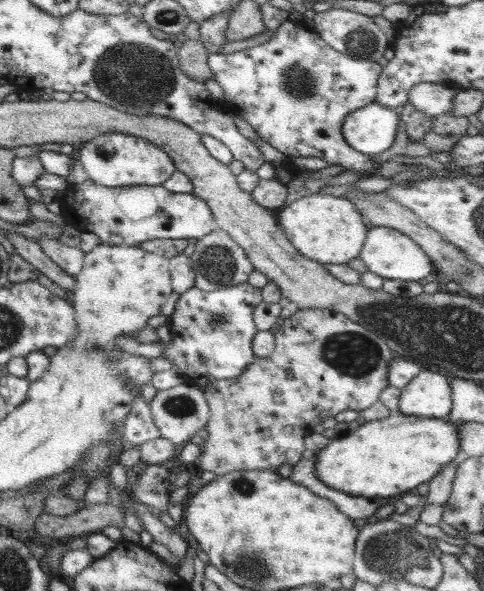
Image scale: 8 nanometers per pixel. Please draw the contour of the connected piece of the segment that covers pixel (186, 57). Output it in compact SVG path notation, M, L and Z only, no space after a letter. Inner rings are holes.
M186 39L177 49L177 55L182 73L194 79L196 83L206 83L214 79L214 72L208 66L210 54L200 41Z

